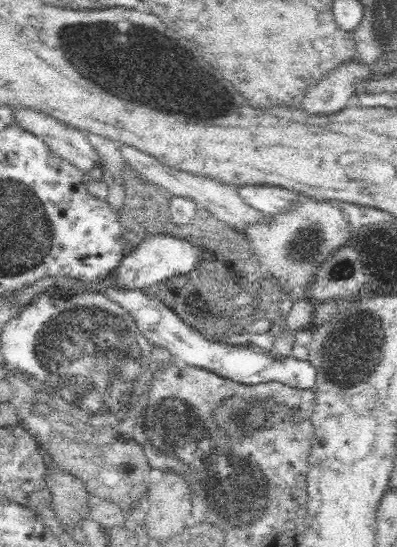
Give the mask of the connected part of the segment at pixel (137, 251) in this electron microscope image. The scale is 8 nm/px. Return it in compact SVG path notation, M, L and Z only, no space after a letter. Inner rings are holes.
M155 233L146 234L136 246L128 249L121 258L121 263L112 271L110 279L114 286L131 292L138 292L143 288L159 287L167 283L173 276L188 274L197 267L201 261L201 253L185 238L173 237L169 234Z

